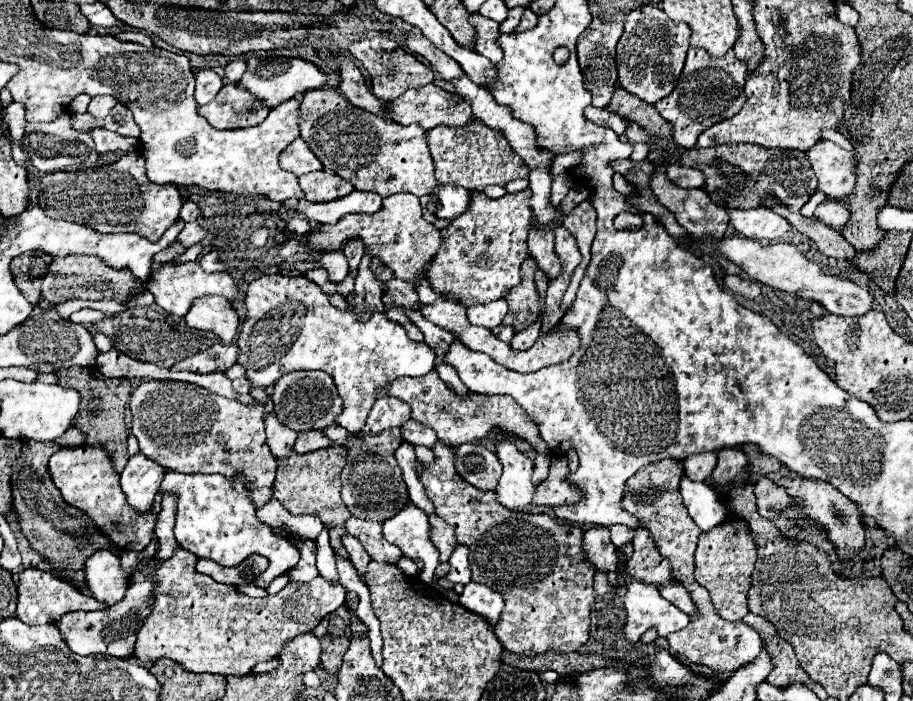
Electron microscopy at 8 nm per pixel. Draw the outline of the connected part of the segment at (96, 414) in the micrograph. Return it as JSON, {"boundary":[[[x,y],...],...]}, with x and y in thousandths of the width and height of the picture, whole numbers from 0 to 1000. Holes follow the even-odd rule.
{"boundary":[[[105,522],[103,525],[72,525],[61,534],[64,534],[68,551],[85,556],[90,571],[94,571],[90,576],[94,576],[96,591],[85,593],[85,599],[81,599],[81,608],[85,608],[85,613],[90,613],[94,619],[96,631],[116,633],[116,642],[123,648],[125,665],[131,673],[138,665],[138,656],[142,653],[140,642],[138,642],[138,608],[136,608],[136,582],[145,562],[142,542],[140,539],[116,539]],[[92,542],[99,542],[99,545],[92,551]]]}

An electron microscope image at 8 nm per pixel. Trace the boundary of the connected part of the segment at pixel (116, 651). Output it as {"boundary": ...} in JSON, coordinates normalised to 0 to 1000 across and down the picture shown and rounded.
{"boundary":[[[149,816],[142,839],[138,842],[138,850],[123,867],[118,867],[114,873],[74,873],[59,890],[66,896],[70,913],[79,924],[79,930],[83,930],[88,936],[118,933],[118,936],[129,936],[129,939],[145,939],[149,899],[153,896],[156,882],[160,882],[166,867],[166,839],[169,839],[166,830],[158,819]]]}

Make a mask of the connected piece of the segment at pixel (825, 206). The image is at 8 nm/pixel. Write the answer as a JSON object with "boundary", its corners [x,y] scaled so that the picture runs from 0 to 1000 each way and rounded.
{"boundary":[[[920,280],[920,282],[907,282],[905,288],[896,291],[892,311],[903,317],[905,322],[913,328],[922,328],[929,314],[931,314],[931,300],[929,300],[929,285],[931,280]]]}

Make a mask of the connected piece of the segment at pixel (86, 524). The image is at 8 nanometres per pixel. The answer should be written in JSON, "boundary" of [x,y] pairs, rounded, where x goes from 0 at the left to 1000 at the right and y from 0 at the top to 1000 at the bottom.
{"boundary":[[[26,628],[24,648],[20,650],[20,656],[15,656],[13,665],[13,725],[24,762],[31,767],[35,782],[42,785],[46,796],[53,796],[59,813],[70,816],[70,827],[79,830],[81,836],[90,836],[94,796],[101,793],[107,782],[120,782],[127,790],[129,785],[118,770],[118,765],[112,765],[112,759],[105,756],[103,745],[96,742],[92,730],[68,713],[68,705],[59,693],[53,670],[53,656],[61,642],[61,631]]]}

